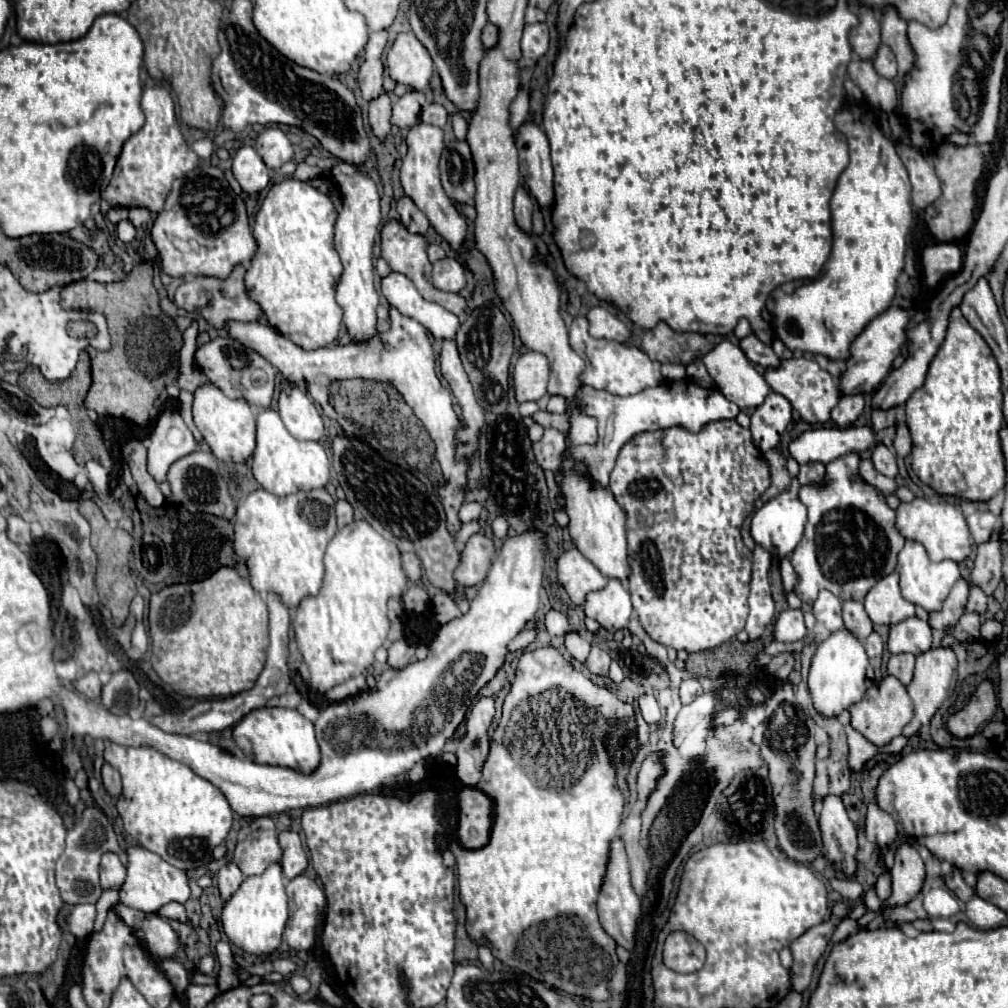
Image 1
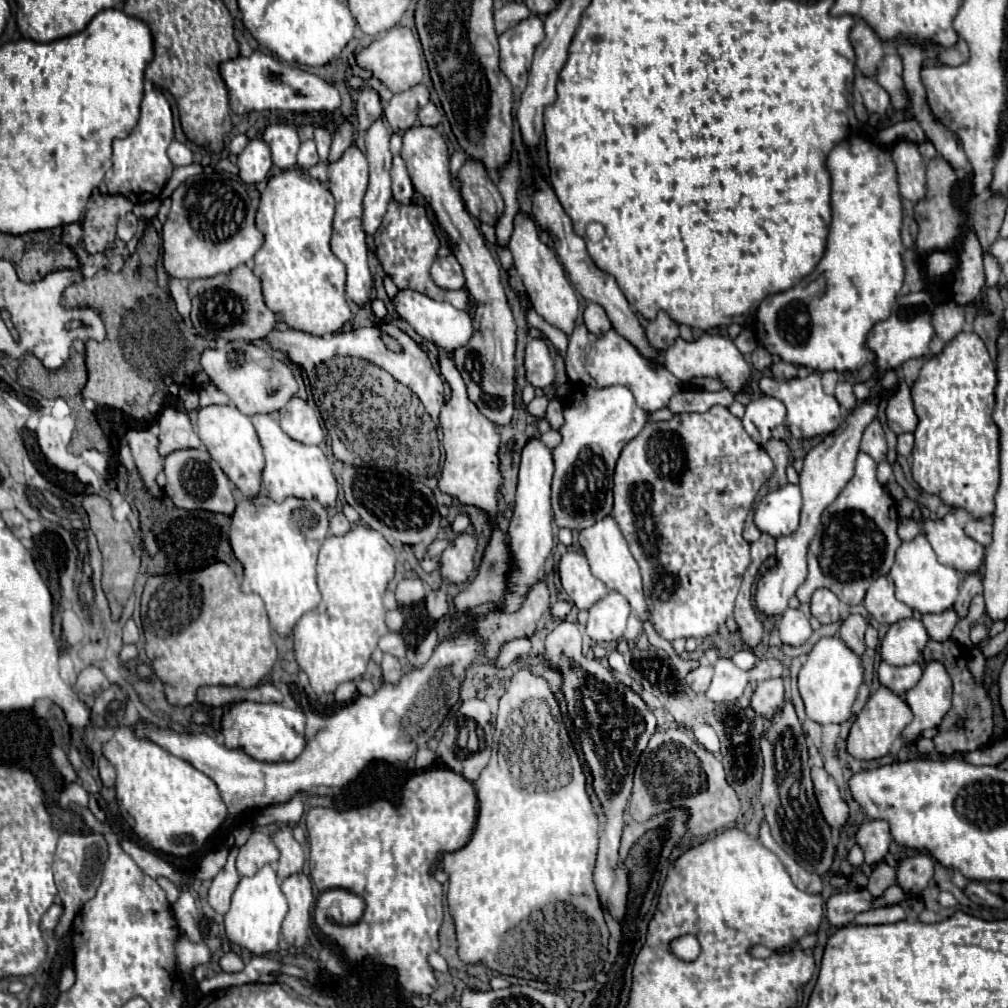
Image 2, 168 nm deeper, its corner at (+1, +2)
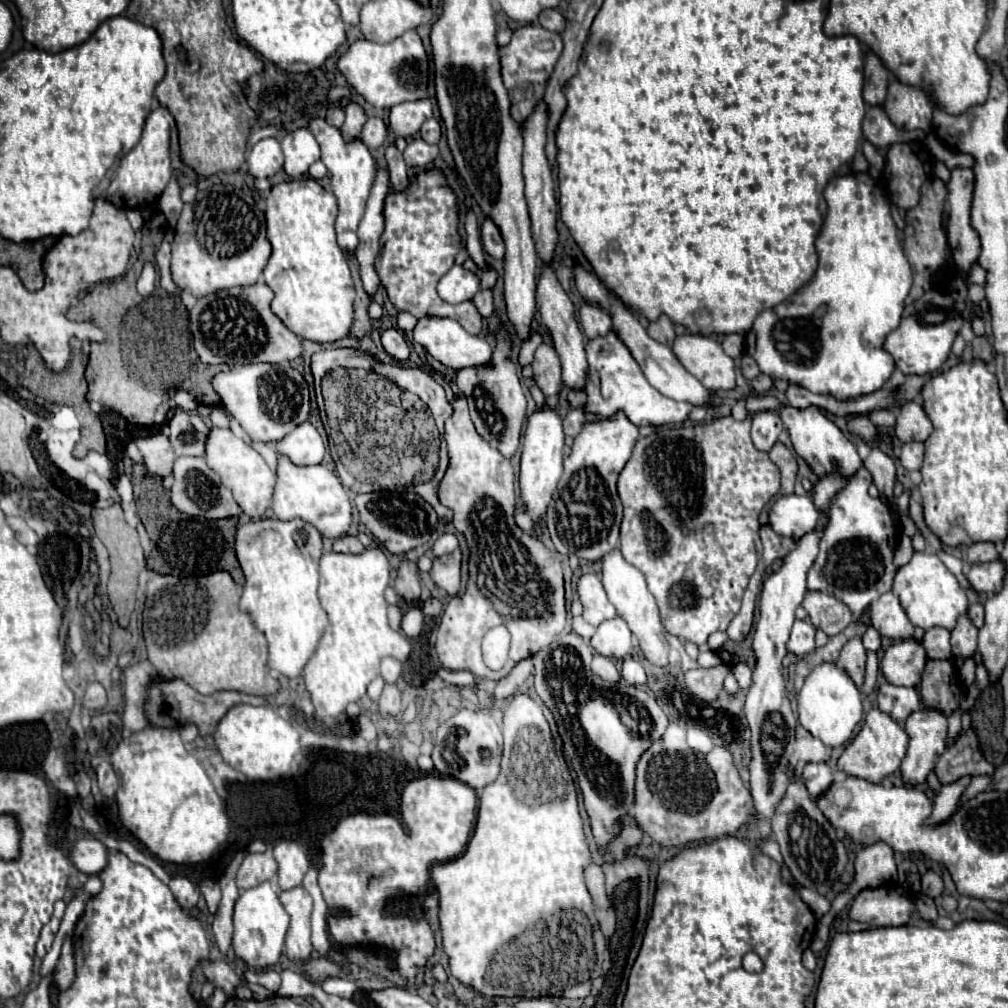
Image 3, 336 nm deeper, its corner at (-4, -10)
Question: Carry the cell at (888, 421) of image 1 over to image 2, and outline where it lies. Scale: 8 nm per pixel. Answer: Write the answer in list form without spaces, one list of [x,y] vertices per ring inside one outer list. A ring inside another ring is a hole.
[[[874,419],[866,431],[864,431],[864,437],[862,437],[862,443],[860,443],[860,451],[868,453],[876,463],[882,463],[886,459],[886,437],[884,437],[884,431],[880,427],[880,421]]]

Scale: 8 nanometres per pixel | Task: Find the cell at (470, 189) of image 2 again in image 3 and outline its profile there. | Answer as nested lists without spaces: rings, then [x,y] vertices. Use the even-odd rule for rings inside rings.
[[[485,217],[483,225],[481,225],[481,243],[483,243],[485,251],[491,257],[503,259],[503,255],[505,255],[505,243],[503,243],[503,237],[499,233],[499,227],[489,217]]]

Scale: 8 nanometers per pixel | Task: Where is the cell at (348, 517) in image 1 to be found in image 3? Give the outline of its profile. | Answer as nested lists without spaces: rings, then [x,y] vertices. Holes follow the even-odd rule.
[[[343,535],[343,537],[337,537],[333,541],[333,551],[339,551],[339,553],[359,553],[363,551],[365,547],[359,543],[357,537],[353,535]]]

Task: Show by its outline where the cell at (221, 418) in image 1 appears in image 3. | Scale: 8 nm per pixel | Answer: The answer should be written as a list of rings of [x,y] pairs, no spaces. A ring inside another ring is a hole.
[[[211,427],[209,437],[205,441],[205,459],[207,465],[221,477],[221,483],[231,489],[233,499],[239,503],[243,513],[251,519],[261,519],[265,509],[271,503],[273,487],[275,487],[275,473],[269,469],[265,459],[243,439],[239,439],[231,429]]]

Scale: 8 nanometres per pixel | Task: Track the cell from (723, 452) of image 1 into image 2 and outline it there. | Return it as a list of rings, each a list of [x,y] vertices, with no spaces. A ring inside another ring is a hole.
[[[710,407],[706,413],[684,413],[674,415],[670,421],[646,423],[622,449],[614,471],[612,517],[640,565],[652,623],[664,639],[714,635],[732,615],[742,575],[750,565],[750,543],[742,537],[744,521],[758,489],[772,473],[772,459],[748,437],[742,421],[726,407]]]

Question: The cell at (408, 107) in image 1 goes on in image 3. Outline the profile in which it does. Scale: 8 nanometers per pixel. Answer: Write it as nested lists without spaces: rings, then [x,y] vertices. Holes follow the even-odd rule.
[[[421,99],[421,101],[413,101],[413,103],[399,103],[395,107],[391,107],[391,115],[389,115],[389,125],[395,131],[397,137],[411,137],[415,133],[419,133],[423,121],[427,119],[427,113],[431,109],[429,99]]]

